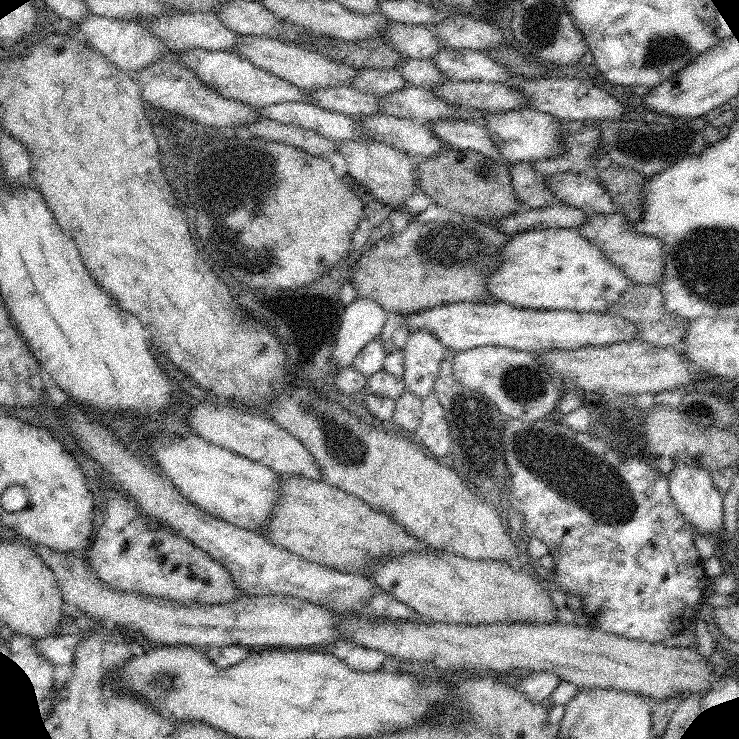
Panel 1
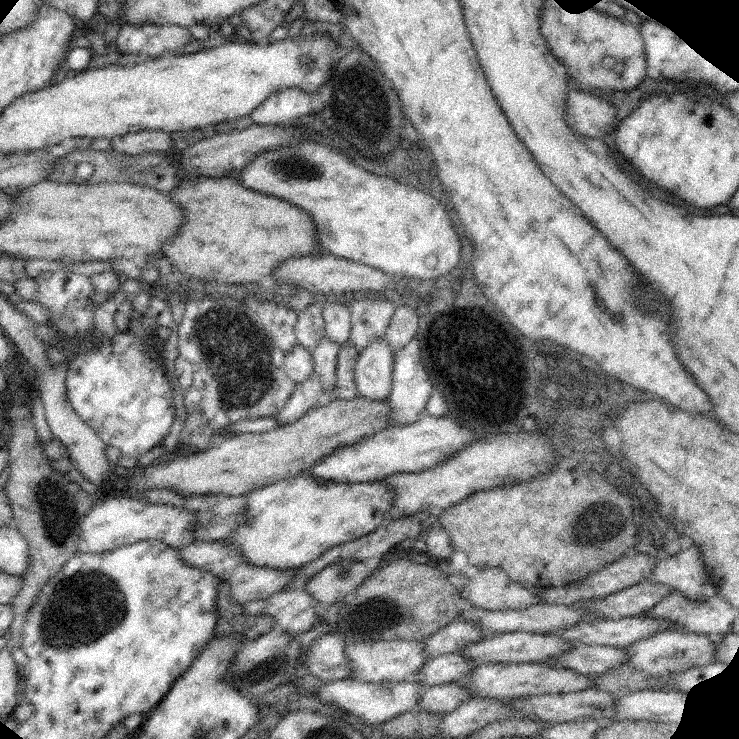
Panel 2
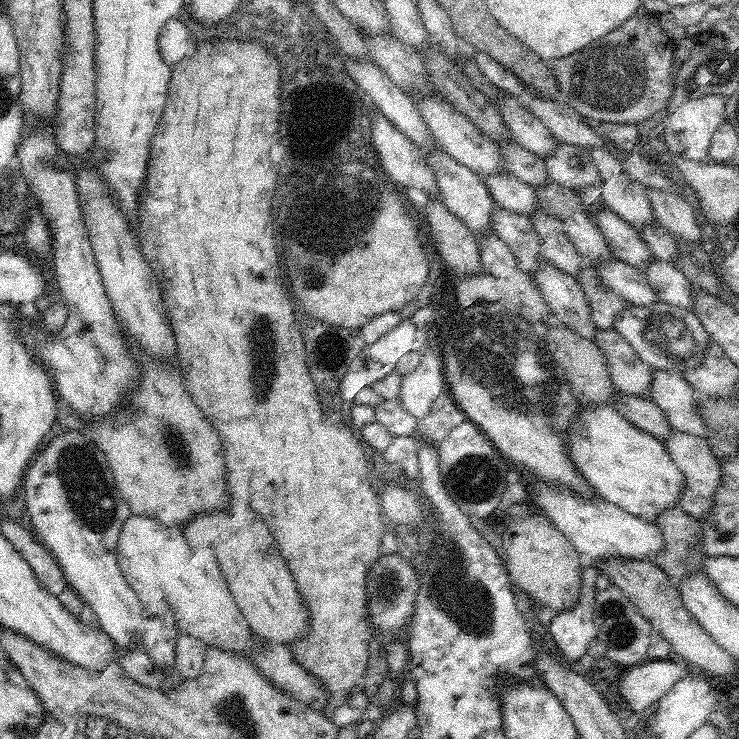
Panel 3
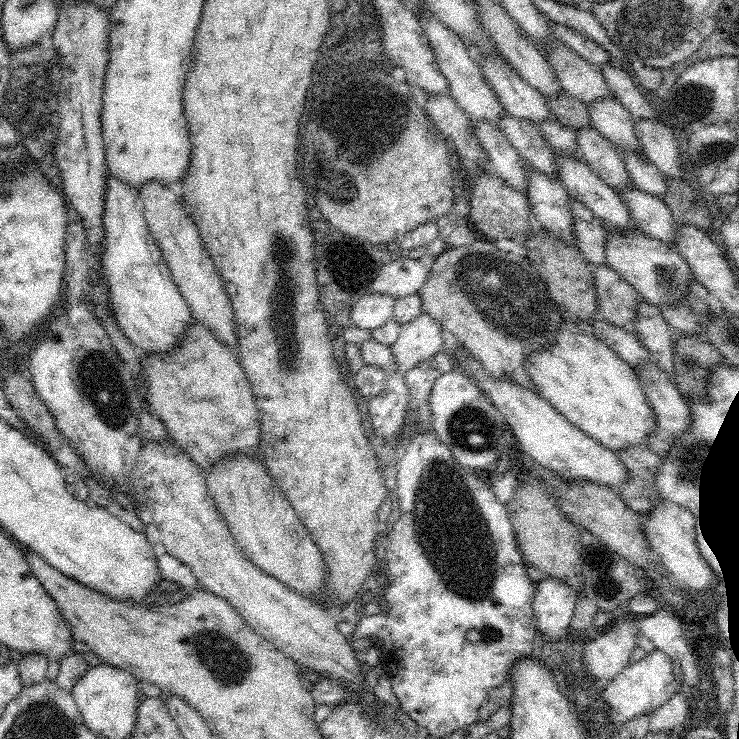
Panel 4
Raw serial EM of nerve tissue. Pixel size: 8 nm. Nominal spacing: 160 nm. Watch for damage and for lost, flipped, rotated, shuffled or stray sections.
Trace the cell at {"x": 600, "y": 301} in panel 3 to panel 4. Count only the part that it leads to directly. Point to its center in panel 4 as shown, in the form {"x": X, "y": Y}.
{"x": 591, "y": 235}

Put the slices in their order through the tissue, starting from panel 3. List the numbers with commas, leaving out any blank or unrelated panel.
3, 4, 1, 2

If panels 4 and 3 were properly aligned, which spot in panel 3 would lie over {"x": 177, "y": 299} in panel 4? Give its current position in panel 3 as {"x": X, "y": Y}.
{"x": 157, "y": 390}

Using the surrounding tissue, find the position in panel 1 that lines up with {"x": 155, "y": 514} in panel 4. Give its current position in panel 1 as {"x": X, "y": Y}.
{"x": 314, "y": 636}

